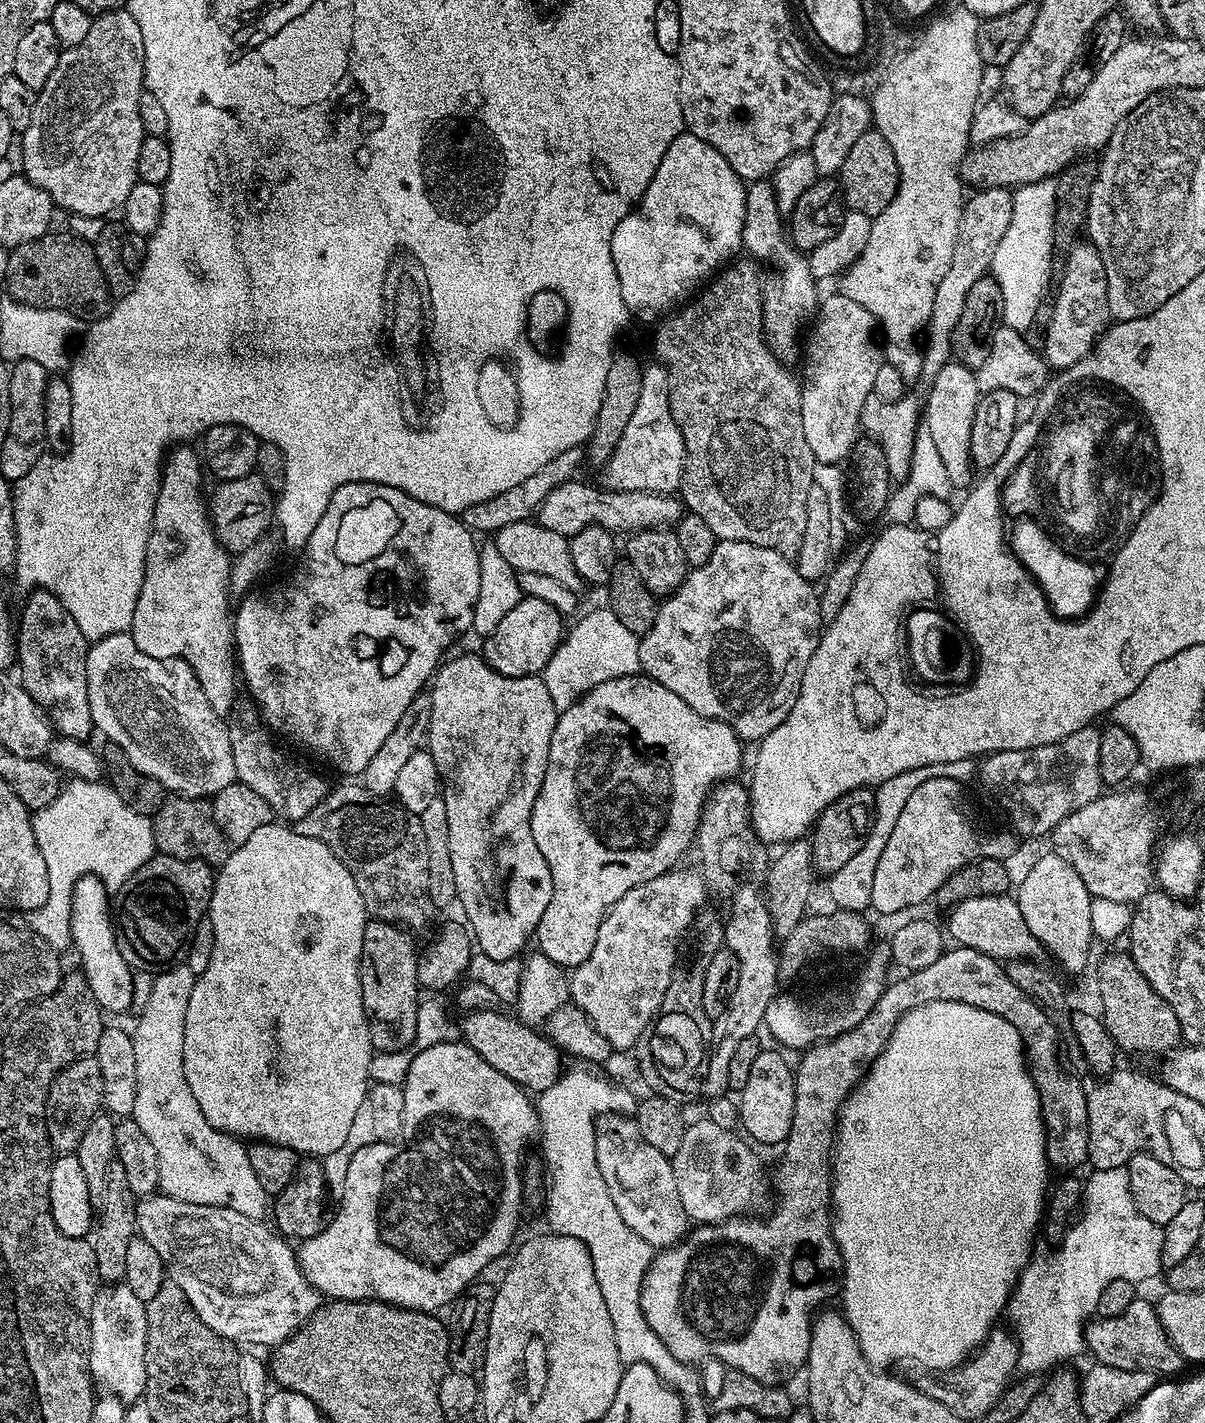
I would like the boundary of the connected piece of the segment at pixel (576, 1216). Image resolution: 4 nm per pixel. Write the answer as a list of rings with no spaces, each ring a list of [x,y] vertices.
[[[588,1066],[576,1067],[580,1068],[561,1071],[558,1082],[538,1096],[538,1140],[544,1143],[544,1164],[548,1167],[546,1184],[552,1187],[548,1192],[548,1224],[555,1235],[578,1238],[578,1242],[586,1246],[590,1262],[594,1263],[594,1256],[600,1256],[600,1272],[608,1272],[608,1264],[624,1264],[624,1248],[632,1248],[632,1240],[624,1240],[626,1222],[622,1222],[622,1214],[618,1214],[618,1206],[614,1206],[614,1198],[610,1198],[610,1190],[606,1190],[606,1182],[602,1182],[602,1174],[598,1170],[596,1119],[609,1114],[635,1113],[638,1100],[622,1085],[599,1076],[596,1073],[599,1071]]]

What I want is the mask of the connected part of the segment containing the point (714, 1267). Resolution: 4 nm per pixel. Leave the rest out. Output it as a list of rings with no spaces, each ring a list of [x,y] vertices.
[[[952,946],[940,955],[940,960],[934,962],[934,966],[904,972],[901,977],[901,980],[893,979],[885,983],[882,998],[874,1002],[874,1010],[870,1010],[870,1014],[866,1014],[866,1018],[862,1018],[854,1030],[846,1030],[846,1034],[838,1034],[838,1038],[833,1040],[821,1040],[813,1044],[801,1055],[804,1057],[800,1065],[795,1065],[793,1124],[788,1139],[782,1144],[784,1161],[776,1168],[774,1207],[771,1211],[763,1218],[745,1214],[722,1220],[718,1224],[701,1224],[693,1227],[677,1244],[659,1249],[653,1255],[640,1291],[642,1314],[666,1350],[670,1350],[670,1354],[674,1354],[674,1358],[683,1364],[696,1366],[699,1360],[721,1360],[725,1369],[741,1372],[763,1384],[777,1386],[783,1385],[783,1380],[790,1379],[799,1368],[801,1371],[807,1365],[814,1313],[827,1298],[827,1288],[837,1287],[842,1272],[838,1261],[840,1252],[830,1227],[833,1218],[830,1157],[834,1151],[836,1121],[840,1119],[840,1108],[845,1098],[864,1079],[874,1061],[882,1054],[890,1034],[894,1034],[894,1026],[898,1026],[900,1019],[911,1008],[926,1006],[930,1002],[962,1002],[990,1010],[990,1014],[998,1014],[998,1018],[1006,1018],[1011,1022],[1024,1043],[1024,1055],[1040,1095],[1049,1165],[1053,1169],[1076,1170],[1072,1168],[1087,1161],[1088,1093],[1085,1085],[1080,1085],[1070,1073],[1060,1069],[1056,1059],[1060,1052],[1062,1056],[1062,1044],[1057,1037],[1056,1027],[1050,1018],[1046,1018],[1046,1014],[1042,1014],[1035,1002],[1026,998],[1026,994],[1022,994],[1022,990],[1010,982],[1001,961],[978,950]]]

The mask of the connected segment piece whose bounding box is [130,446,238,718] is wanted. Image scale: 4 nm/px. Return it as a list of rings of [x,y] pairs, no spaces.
[[[176,446],[171,449],[170,458],[165,459],[160,473],[160,489],[158,490],[158,498],[154,506],[152,533],[149,534],[148,541],[146,542],[146,554],[148,556],[144,560],[142,590],[138,594],[138,602],[134,606],[134,618],[132,619],[130,634],[134,638],[138,650],[142,650],[142,654],[150,654],[150,658],[158,658],[159,660],[187,660],[202,686],[202,694],[206,694],[206,699],[214,706],[214,714],[228,718],[231,717],[232,707],[236,704],[236,684],[238,688],[238,665],[234,655],[234,641],[232,639],[233,613],[230,611],[230,604],[228,608],[233,557],[220,545],[220,540],[216,536],[215,530],[212,529],[212,517],[210,515],[210,504],[206,499],[206,488],[204,492],[203,486],[200,485],[204,480],[204,476],[206,477],[206,472],[202,467],[202,456],[197,449],[196,452],[192,449],[192,446]]]

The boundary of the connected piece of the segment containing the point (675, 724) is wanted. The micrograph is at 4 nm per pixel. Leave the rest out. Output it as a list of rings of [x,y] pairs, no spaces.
[[[637,674],[614,678],[610,682],[602,682],[602,686],[594,686],[594,690],[582,697],[574,706],[563,709],[557,715],[554,734],[550,738],[550,758],[546,766],[546,778],[542,778],[542,790],[534,802],[532,811],[532,833],[534,842],[538,842],[538,850],[542,850],[542,858],[546,858],[546,866],[550,866],[550,874],[554,882],[554,894],[550,894],[550,906],[546,906],[546,914],[542,914],[542,922],[538,922],[534,937],[539,951],[546,954],[555,964],[565,970],[575,970],[579,964],[590,958],[590,950],[594,950],[594,938],[598,938],[598,926],[602,918],[626,894],[626,890],[634,890],[634,886],[642,886],[642,882],[650,882],[650,878],[658,878],[672,871],[681,863],[684,851],[693,847],[696,831],[700,826],[700,815],[704,805],[708,803],[708,794],[717,784],[733,779],[740,768],[740,747],[742,741],[730,725],[721,720],[711,720],[698,710],[686,706],[674,690],[666,690],[650,677]]]

